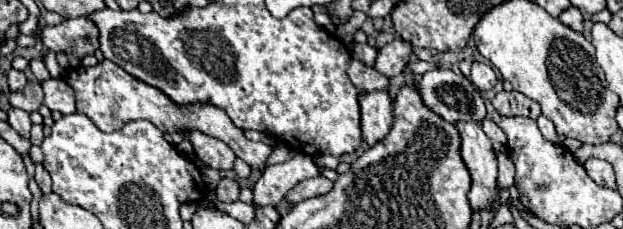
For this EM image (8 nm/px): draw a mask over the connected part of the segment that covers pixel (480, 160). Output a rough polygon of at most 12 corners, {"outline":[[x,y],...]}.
{"outline":[[456,123],[476,211],[500,195],[492,141],[478,123]]}

